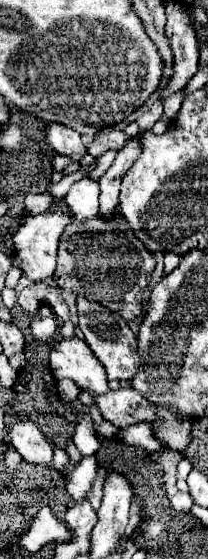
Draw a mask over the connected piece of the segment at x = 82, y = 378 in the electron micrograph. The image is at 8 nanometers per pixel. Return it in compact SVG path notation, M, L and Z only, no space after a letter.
M80 337L54 339L50 345L50 367L58 379L72 379L80 389L94 393L108 393L108 379L104 367L98 363L90 347Z

